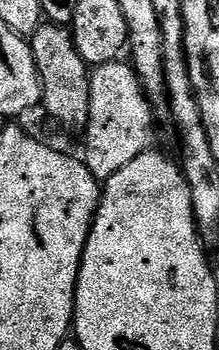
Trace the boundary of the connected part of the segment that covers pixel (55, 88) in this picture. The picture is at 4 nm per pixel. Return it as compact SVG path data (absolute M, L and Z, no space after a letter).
M45 21L29 39L29 47L35 57L37 72L41 78L40 106L61 127L69 131L84 132L89 123L89 106L91 105L91 68L79 57L75 49L73 32L68 26L57 26Z

